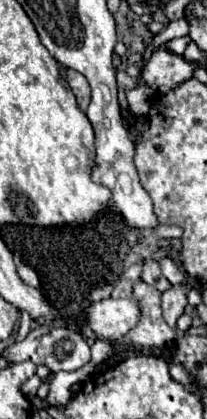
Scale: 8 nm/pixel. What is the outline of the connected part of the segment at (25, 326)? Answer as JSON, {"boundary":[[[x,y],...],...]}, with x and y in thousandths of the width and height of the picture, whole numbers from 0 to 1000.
{"boundary":[[[121,742],[101,745],[101,766],[92,768],[92,788],[77,804],[77,814],[97,816],[116,811],[135,795],[150,790],[159,764]]]}

